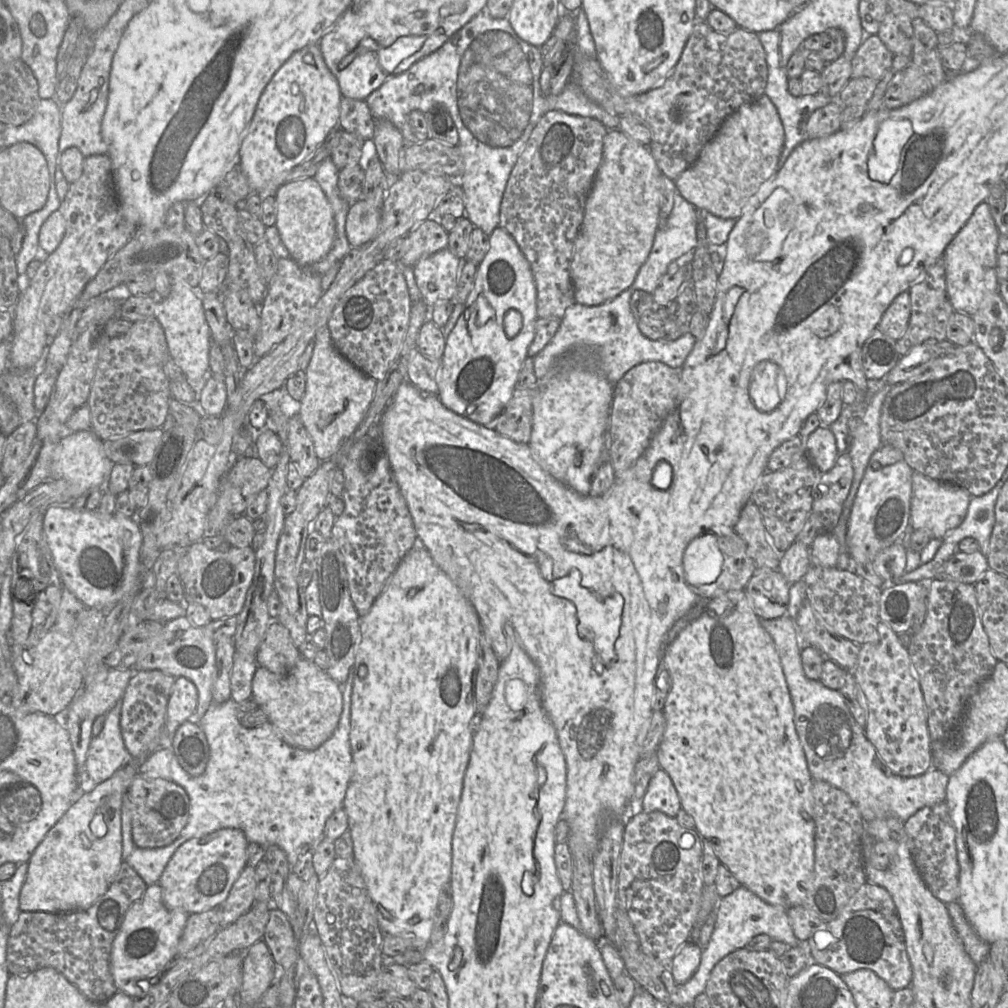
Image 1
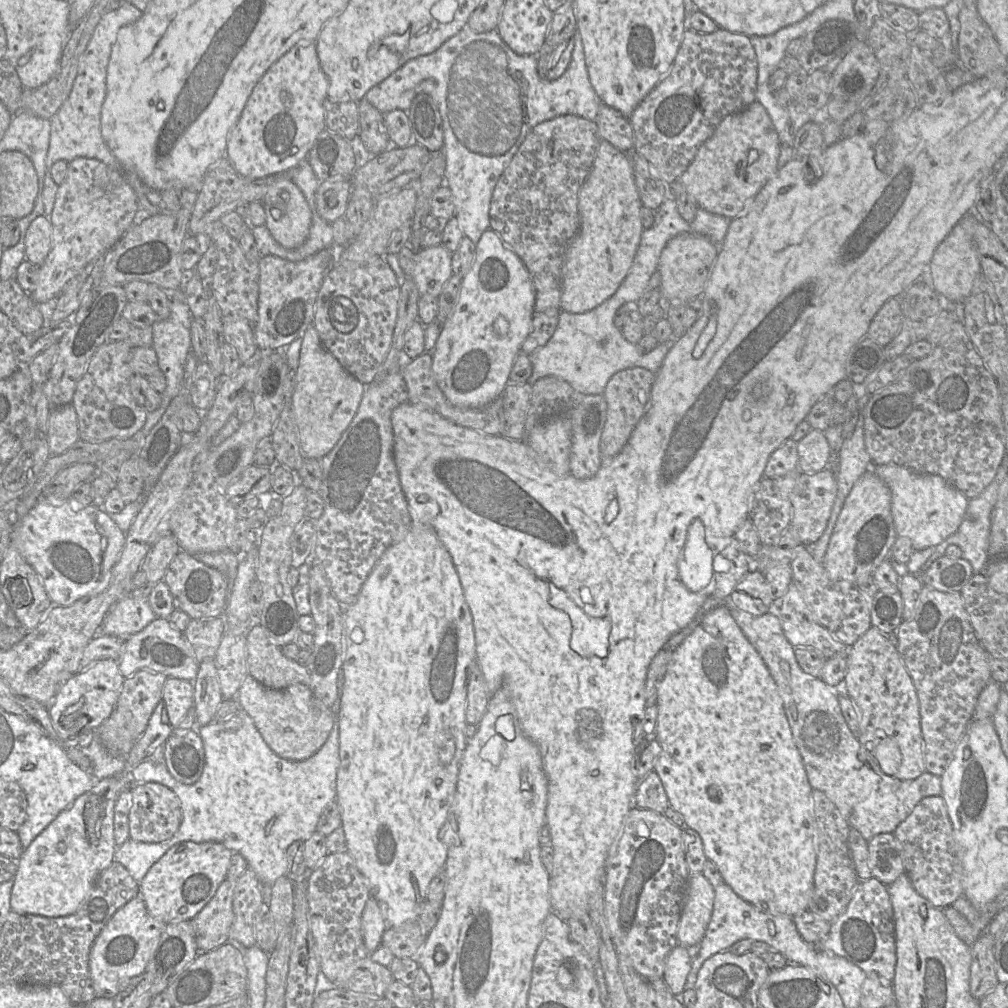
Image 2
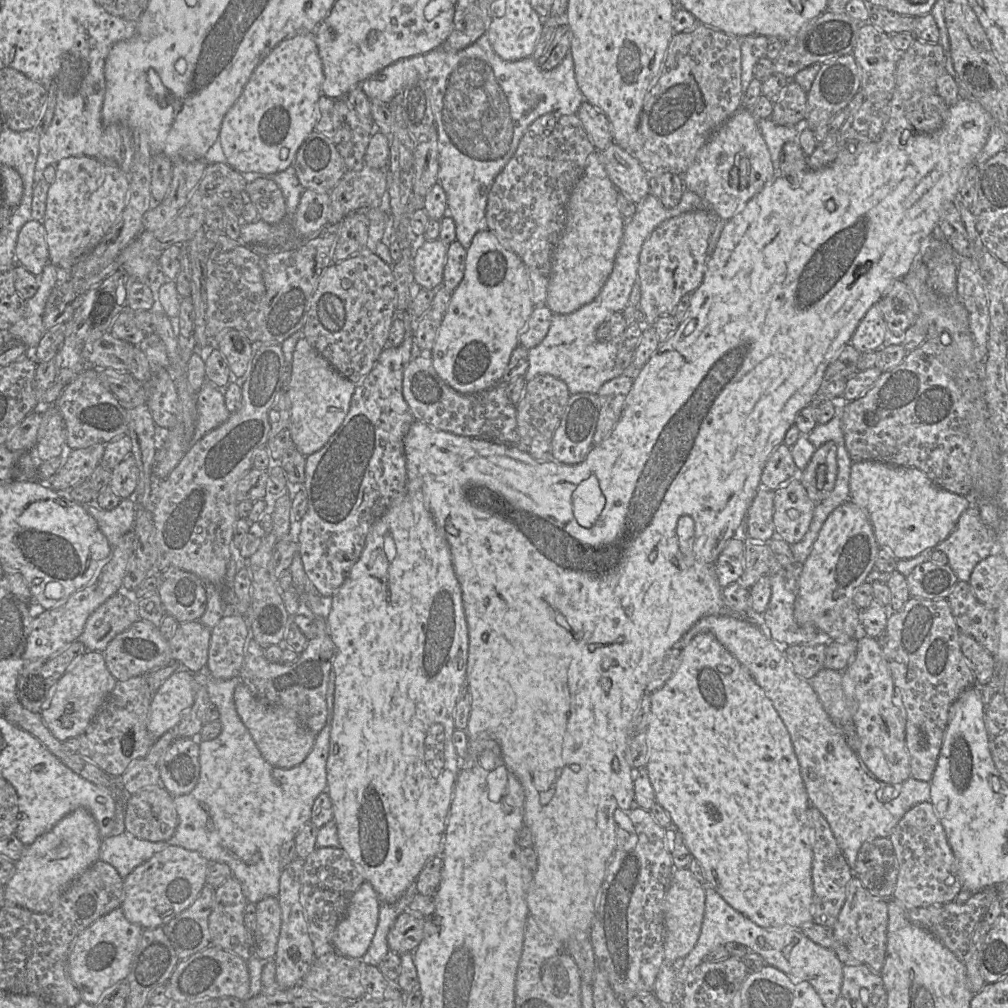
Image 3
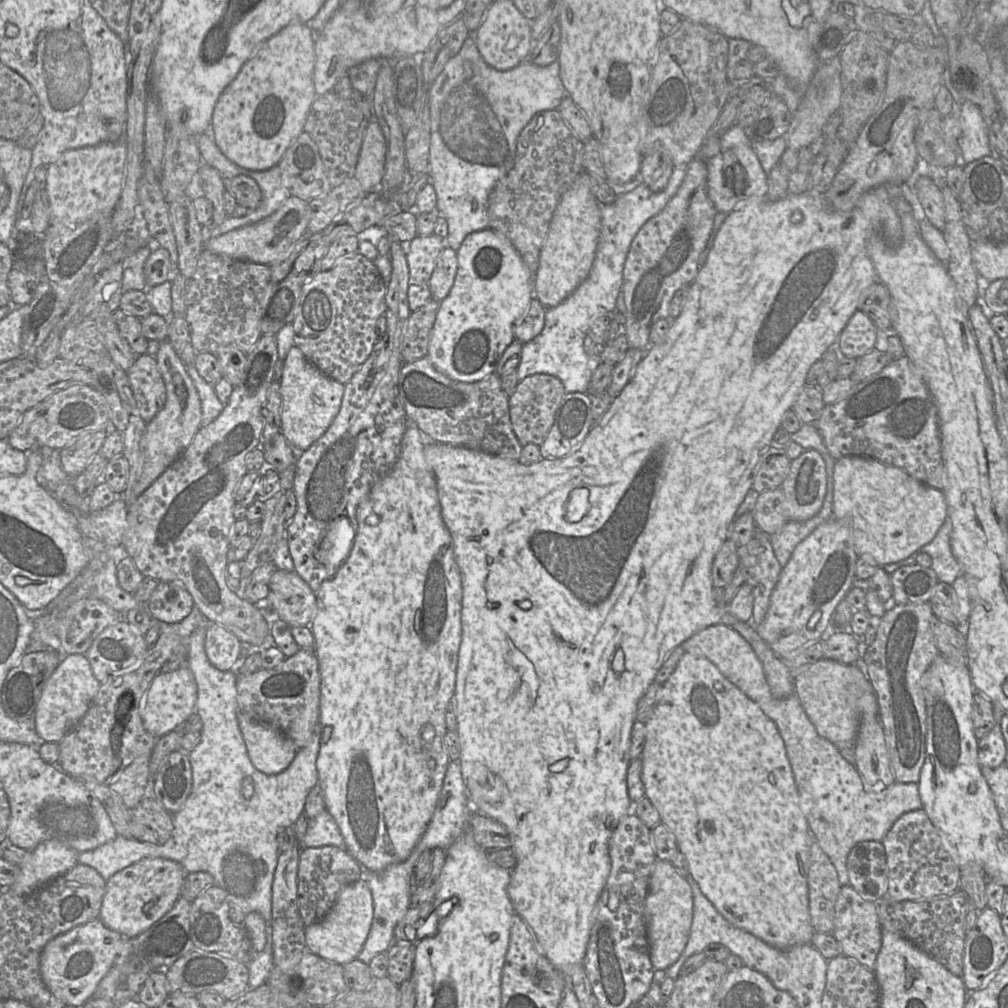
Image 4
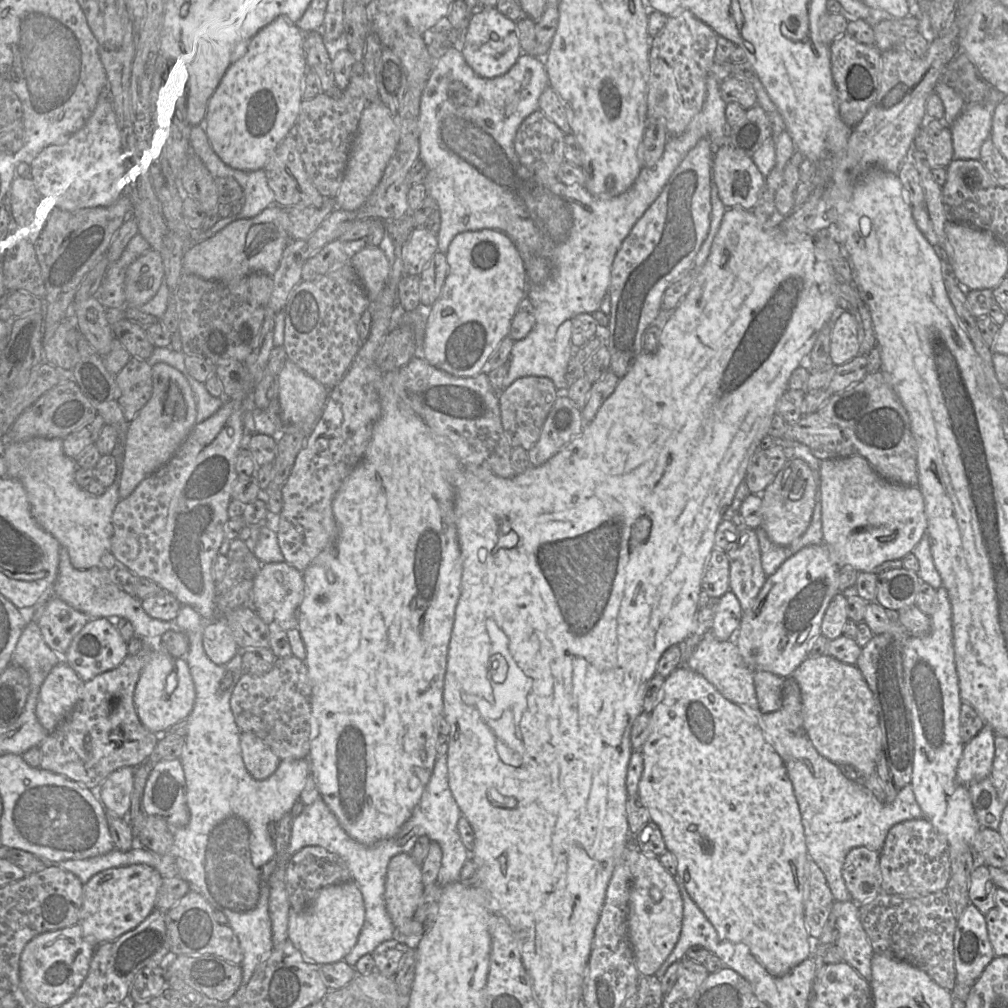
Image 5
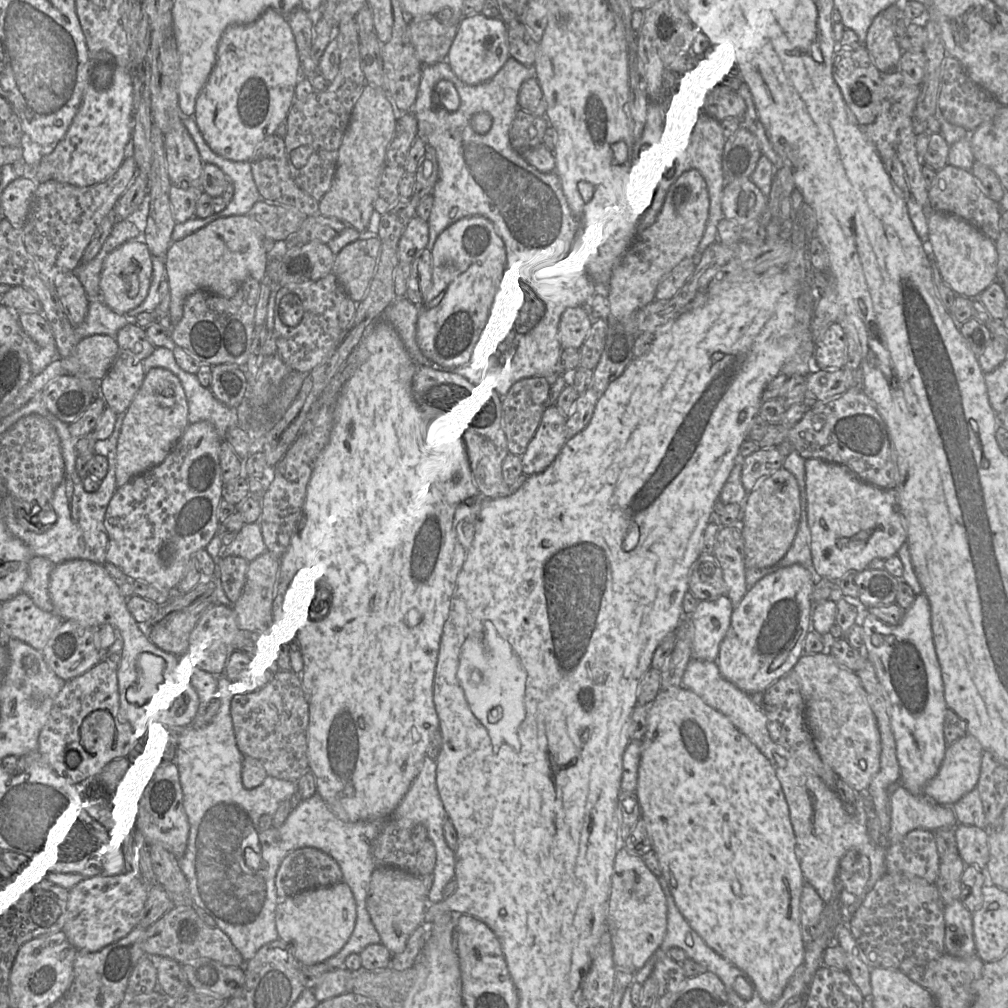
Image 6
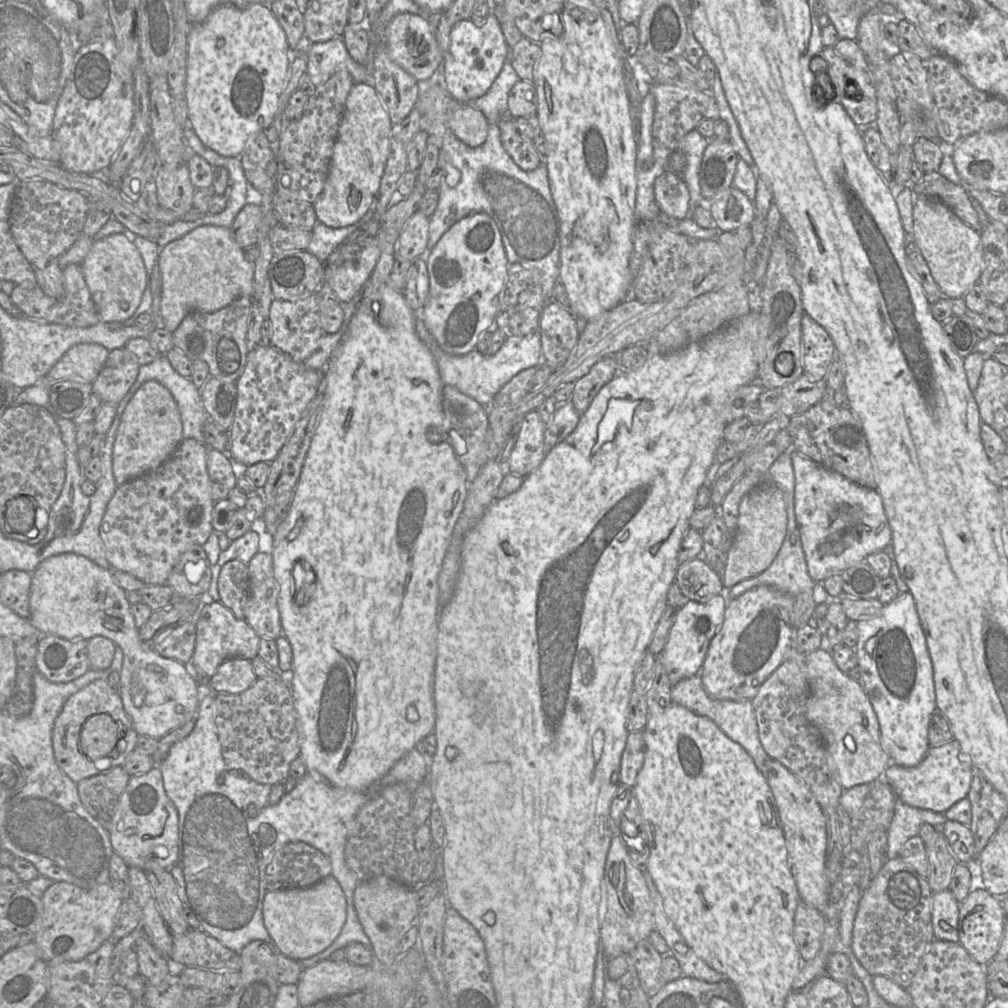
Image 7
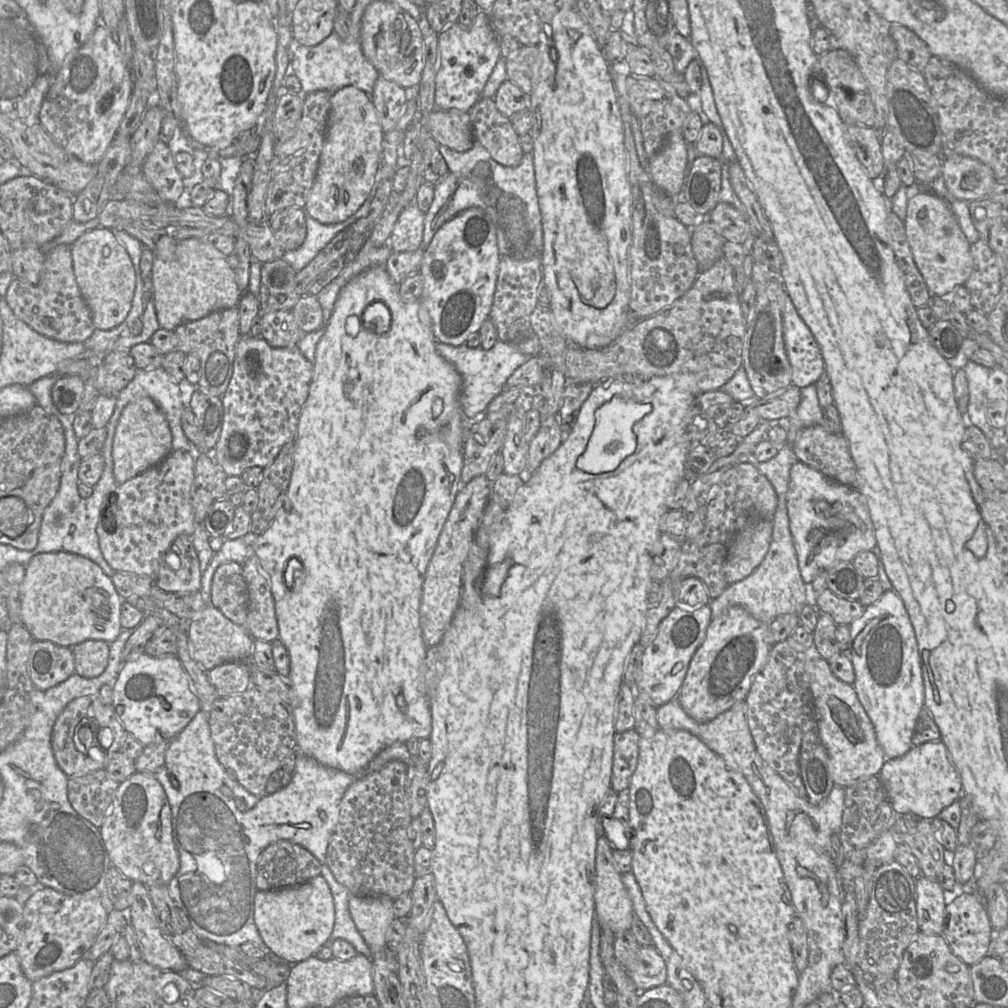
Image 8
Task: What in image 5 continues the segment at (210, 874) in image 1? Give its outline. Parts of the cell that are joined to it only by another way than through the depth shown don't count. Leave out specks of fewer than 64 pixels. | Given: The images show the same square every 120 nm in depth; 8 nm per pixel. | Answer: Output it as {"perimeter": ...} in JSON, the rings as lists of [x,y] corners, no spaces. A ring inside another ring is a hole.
{"perimeter":[[[146,864],[115,867],[90,878],[83,884],[82,908],[77,923],[85,940],[96,947],[136,928],[155,909],[162,880],[160,873]]]}

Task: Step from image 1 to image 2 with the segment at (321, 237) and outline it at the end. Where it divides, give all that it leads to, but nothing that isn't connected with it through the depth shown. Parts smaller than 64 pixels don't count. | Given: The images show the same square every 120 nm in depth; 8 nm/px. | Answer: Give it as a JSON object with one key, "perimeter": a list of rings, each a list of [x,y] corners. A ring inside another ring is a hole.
{"perimeter":[[[288,176],[275,178],[263,197],[262,203],[266,213],[265,225],[282,246],[295,249],[305,243],[312,225],[314,210],[291,178]]]}

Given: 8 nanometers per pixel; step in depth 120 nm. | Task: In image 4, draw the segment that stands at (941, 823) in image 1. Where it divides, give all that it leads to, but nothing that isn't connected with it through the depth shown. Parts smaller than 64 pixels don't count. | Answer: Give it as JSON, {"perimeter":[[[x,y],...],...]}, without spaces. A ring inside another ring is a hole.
{"perimeter":[[[923,808],[901,815],[881,842],[885,848],[888,867],[886,900],[925,900],[949,895],[959,889],[960,868],[945,850]]]}

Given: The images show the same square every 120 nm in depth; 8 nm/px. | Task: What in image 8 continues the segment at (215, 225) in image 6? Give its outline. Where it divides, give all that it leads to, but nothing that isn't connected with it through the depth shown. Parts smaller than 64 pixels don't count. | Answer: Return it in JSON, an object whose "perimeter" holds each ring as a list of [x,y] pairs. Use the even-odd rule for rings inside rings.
{"perimeter":[[[197,237],[177,240],[173,260],[155,258],[153,285],[158,322],[166,330],[175,330],[184,322],[198,320],[214,311],[235,307],[243,295],[227,256],[206,239]]]}

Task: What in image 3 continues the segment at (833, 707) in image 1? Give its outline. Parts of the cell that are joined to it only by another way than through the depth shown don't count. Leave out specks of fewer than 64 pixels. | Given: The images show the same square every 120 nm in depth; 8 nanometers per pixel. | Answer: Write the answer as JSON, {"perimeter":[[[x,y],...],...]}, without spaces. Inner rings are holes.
{"perimeter":[[[704,616],[674,646],[685,648],[695,636],[703,633],[712,634],[750,673],[772,702],[789,732],[810,804],[815,806],[827,820],[852,870],[863,843],[869,839],[889,837],[898,822],[913,806],[930,801],[930,782],[909,777],[903,783],[889,784],[878,780],[868,770],[858,754],[848,746],[841,727],[828,716],[809,682],[795,673],[791,662],[785,655],[783,646],[774,642],[770,635],[766,635],[761,628],[729,616]]]}

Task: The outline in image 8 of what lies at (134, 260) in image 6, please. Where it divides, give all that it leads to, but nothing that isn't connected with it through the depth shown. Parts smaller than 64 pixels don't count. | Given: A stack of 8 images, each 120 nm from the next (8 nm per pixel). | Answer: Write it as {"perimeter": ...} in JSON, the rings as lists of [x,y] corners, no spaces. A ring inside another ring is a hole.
{"perimeter":[[[99,227],[82,234],[72,245],[71,253],[73,269],[77,285],[89,307],[93,323],[96,329],[109,330],[122,323],[132,305],[132,300],[136,286],[136,272],[133,263],[123,246],[109,228]]]}

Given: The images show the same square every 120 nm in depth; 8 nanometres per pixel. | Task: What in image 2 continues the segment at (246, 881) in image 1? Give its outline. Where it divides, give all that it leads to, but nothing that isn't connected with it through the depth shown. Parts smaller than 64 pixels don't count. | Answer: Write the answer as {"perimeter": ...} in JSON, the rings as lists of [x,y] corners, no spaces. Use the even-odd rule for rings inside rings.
{"perimeter":[[[225,879],[213,898],[190,921],[195,931],[197,949],[207,952],[230,941],[234,919],[233,899],[237,880]]]}

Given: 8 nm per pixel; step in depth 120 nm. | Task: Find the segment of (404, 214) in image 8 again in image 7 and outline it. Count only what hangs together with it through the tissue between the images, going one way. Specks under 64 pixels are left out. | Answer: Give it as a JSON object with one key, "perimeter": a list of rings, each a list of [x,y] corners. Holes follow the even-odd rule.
{"perimeter":[[[415,212],[402,230],[396,247],[396,258],[414,261],[428,252],[429,218]]]}

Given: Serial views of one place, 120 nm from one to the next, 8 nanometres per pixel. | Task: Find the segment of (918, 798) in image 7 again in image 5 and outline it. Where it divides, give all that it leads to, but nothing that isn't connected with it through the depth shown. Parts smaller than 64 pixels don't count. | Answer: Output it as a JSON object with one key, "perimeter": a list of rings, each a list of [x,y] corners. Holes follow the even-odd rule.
{"perimeter":[[[984,725],[976,736],[965,743],[956,772],[959,784],[969,786],[990,776],[995,754],[994,740],[993,728]]]}

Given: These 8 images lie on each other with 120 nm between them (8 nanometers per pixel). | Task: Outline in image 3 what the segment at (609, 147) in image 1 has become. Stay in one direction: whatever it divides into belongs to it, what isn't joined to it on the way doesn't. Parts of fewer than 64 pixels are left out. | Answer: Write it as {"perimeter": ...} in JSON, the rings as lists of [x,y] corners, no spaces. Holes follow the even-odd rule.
{"perimeter":[[[594,150],[588,156],[584,173],[569,197],[565,228],[553,253],[546,296],[546,306],[553,314],[570,314],[589,304],[599,295],[609,278],[623,237],[625,224],[625,219],[617,207],[618,194],[618,190],[610,181],[601,161],[600,151]]]}

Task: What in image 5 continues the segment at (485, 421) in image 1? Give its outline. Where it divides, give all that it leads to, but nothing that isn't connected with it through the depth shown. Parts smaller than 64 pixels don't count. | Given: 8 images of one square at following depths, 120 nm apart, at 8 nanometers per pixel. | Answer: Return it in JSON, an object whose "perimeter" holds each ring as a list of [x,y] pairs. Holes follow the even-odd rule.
{"perimeter":[[[493,229],[465,231],[456,235],[446,252],[448,275],[437,301],[426,310],[426,332],[421,356],[431,365],[457,377],[471,377],[484,371],[485,363],[501,341],[509,337],[511,323],[528,291],[524,260],[515,244],[503,232]]]}

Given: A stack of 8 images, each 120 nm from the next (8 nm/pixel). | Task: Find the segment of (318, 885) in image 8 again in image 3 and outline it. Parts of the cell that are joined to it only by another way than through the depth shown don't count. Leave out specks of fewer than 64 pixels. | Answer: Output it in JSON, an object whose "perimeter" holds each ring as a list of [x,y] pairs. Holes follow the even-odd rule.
{"perimeter":[[[364,881],[352,895],[346,913],[334,932],[333,945],[338,953],[362,959],[376,931],[380,904],[374,888]]]}

